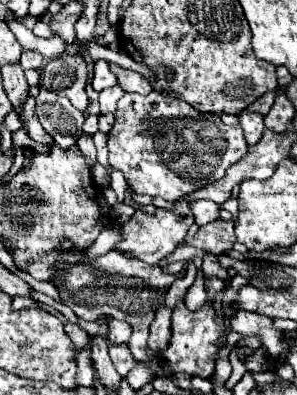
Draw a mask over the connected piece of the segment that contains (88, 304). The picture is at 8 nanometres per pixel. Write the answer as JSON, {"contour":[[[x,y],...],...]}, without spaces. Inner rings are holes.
{"contour":[[[110,250],[98,258],[84,258],[82,252],[68,252],[56,264],[56,274],[52,282],[64,280],[64,288],[60,290],[60,298],[66,306],[70,306],[82,320],[98,320],[100,316],[110,316],[116,320],[124,320],[132,326],[132,338],[128,348],[132,356],[140,362],[148,362],[154,358],[148,348],[148,328],[154,320],[156,306],[164,302],[166,288],[176,280],[170,274],[164,274],[160,266],[148,266],[140,260],[130,260],[116,250]],[[92,264],[104,264],[98,272],[92,270]]]}

